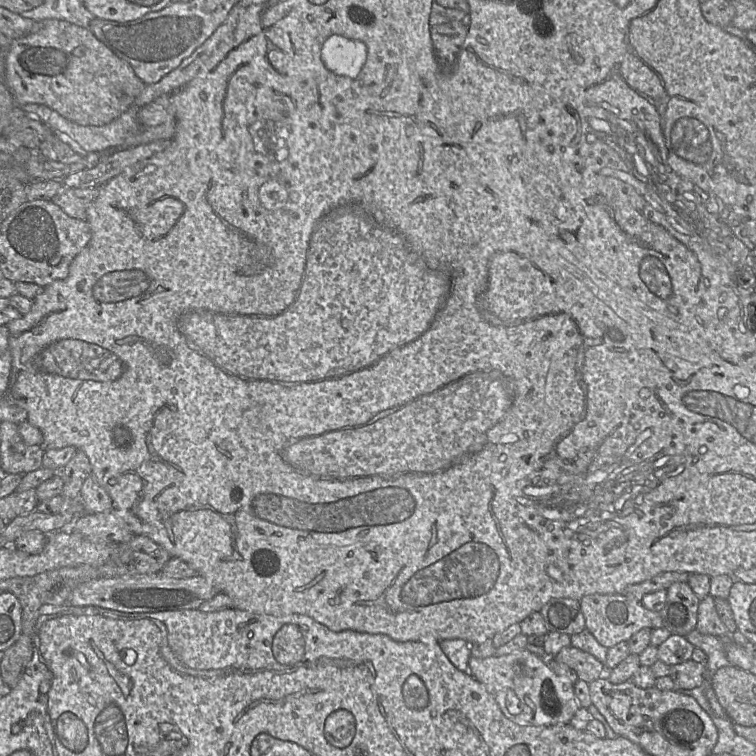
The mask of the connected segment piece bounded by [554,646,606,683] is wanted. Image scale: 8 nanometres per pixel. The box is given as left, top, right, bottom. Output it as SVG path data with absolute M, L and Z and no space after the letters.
M573 646L561 649L554 659L575 670L579 679L587 683L591 683L606 675L606 669L603 663L592 654Z

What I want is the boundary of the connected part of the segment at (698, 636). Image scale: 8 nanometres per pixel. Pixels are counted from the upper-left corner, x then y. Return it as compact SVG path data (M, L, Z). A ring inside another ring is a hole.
M695 628L685 637L696 648L700 648L707 654L707 671L709 671L711 679L710 687L713 687L712 676L714 673L722 667L732 666L726 656L728 645L735 643L732 641L732 635L730 634L729 637L706 635Z

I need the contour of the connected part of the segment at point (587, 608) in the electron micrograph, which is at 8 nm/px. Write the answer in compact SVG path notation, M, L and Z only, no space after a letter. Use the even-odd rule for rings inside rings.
M589 594L580 599L586 629L606 648L628 641L642 628L656 629L663 626L659 612L645 608L641 601L624 594Z

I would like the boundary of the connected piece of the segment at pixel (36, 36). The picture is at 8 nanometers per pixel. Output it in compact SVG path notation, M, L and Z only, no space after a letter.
M44 19L42 21L36 22L34 29L30 33L13 41L5 49L5 53L6 70L4 73L4 83L12 93L18 106L24 106L25 104L43 104L55 110L66 119L79 125L101 126L112 122L121 114L126 112L129 108L134 106L135 99L146 86L146 84L135 74L131 65L127 61L118 57L105 44L98 40L89 30L89 28L80 27L64 20Z

